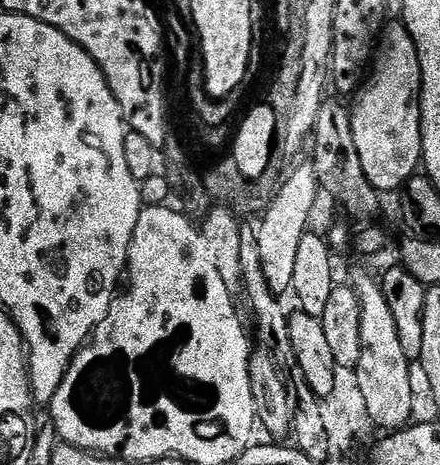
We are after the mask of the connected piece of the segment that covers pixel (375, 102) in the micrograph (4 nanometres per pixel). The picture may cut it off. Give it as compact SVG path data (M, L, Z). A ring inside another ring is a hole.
M386 23L380 44L373 73L370 74L365 89L358 94L353 112L351 108L349 134L352 151L353 148L357 151L356 163L359 165L360 175L378 193L388 194L404 189L422 163L419 107L421 63L415 42L404 23Z

